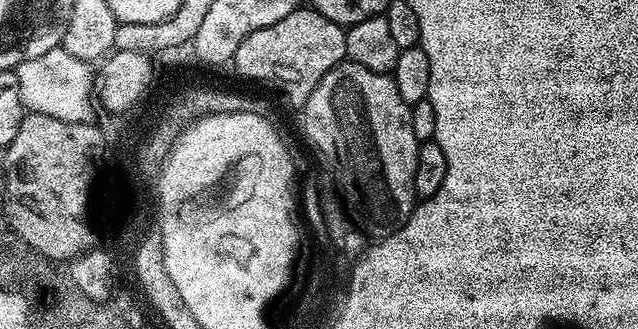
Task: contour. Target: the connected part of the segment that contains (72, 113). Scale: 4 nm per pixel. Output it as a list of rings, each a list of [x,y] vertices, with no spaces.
[[[62,46],[42,54],[42,58],[30,58],[30,62],[22,62],[16,67],[18,78],[18,94],[22,94],[22,102],[29,113],[50,115],[62,122],[82,123],[89,119],[88,111],[94,108],[94,76],[87,72],[85,61],[74,58]]]

